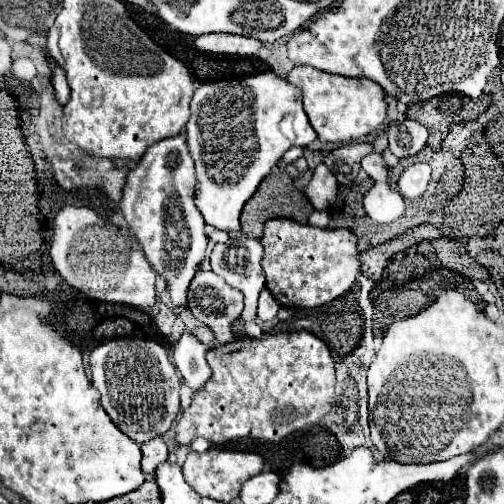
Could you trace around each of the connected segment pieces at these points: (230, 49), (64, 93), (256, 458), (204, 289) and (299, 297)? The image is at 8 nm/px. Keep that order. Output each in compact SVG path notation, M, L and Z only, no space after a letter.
M212 33L196 37L196 47L208 53L226 53L226 55L254 55L260 49L260 41L244 35L228 35L228 33Z
M52 61L52 65L54 65L54 81L52 81L52 85L54 91L56 91L56 101L60 105L66 105L70 101L70 87L66 79L66 74L64 69L58 67L54 61Z
M210 447L206 453L190 453L186 457L182 469L184 469L186 481L194 487L196 493L210 497L210 499L216 499L216 501L230 503L238 497L242 483L262 471L262 465L264 465L264 459L258 453Z
M198 271L190 283L188 309L192 315L208 325L216 339L230 331L232 323L242 313L242 293L230 287L222 277L212 271Z
M276 217L264 223L264 259L266 287L282 307L314 309L344 295L360 273L356 235L348 229L320 229L292 219Z

